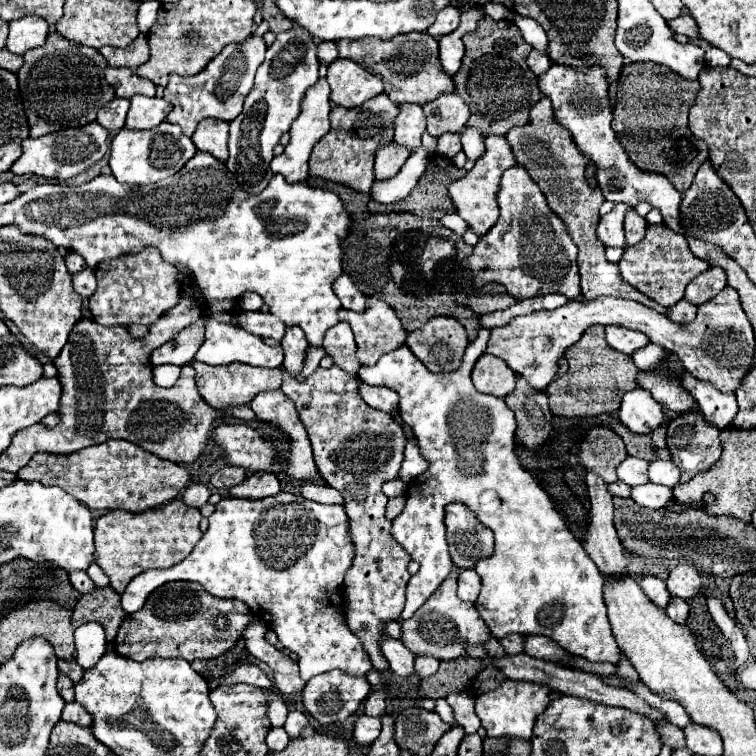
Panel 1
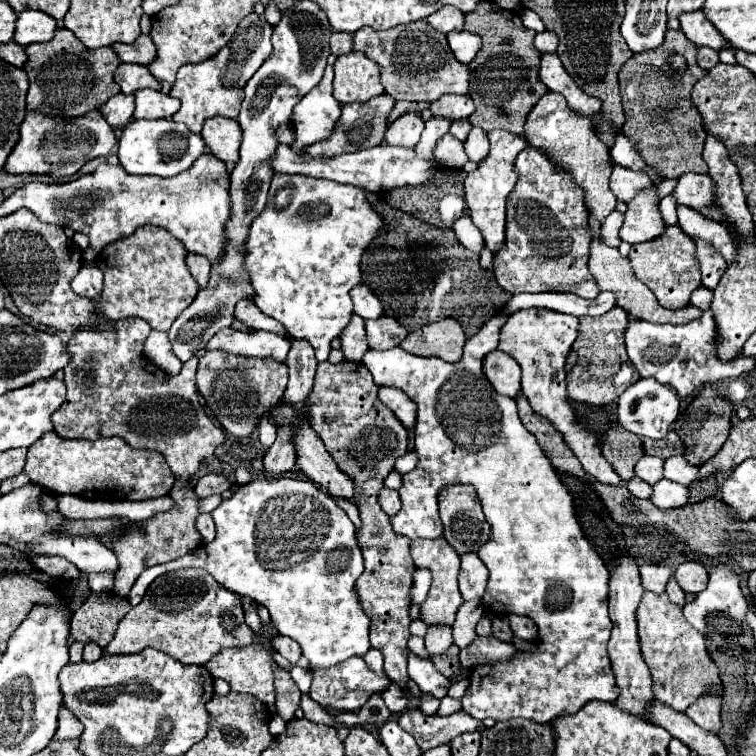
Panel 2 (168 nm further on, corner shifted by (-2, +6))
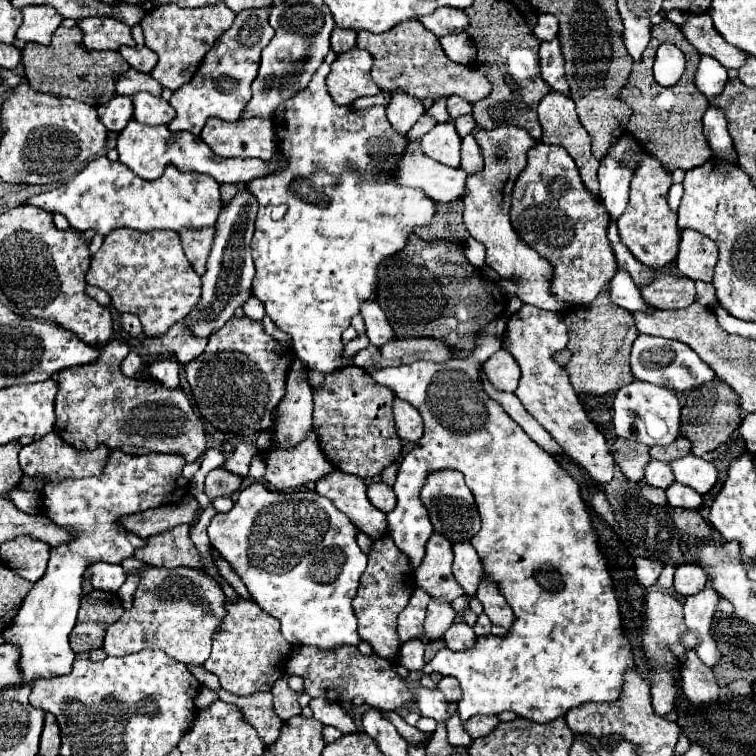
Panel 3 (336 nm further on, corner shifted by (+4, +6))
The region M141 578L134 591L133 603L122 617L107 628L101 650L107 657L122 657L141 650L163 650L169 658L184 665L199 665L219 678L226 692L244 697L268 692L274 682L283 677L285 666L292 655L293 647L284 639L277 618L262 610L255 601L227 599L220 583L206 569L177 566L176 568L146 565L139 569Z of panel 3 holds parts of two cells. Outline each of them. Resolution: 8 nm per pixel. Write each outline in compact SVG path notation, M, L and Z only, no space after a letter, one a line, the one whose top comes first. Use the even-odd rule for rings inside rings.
M146 565L139 569L141 578L134 591L133 603L122 617L107 628L101 650L107 657L122 657L141 650L163 650L169 658L184 665L204 664L211 654L214 637L224 623L226 599L220 583L212 578L206 569L177 566L176 568L153 567Z
M239 598L235 602L230 599L225 602L227 615L214 637L211 654L202 666L218 676L220 686L236 697L268 692L274 682L283 677L293 647L282 636L279 620L262 610L255 601Z

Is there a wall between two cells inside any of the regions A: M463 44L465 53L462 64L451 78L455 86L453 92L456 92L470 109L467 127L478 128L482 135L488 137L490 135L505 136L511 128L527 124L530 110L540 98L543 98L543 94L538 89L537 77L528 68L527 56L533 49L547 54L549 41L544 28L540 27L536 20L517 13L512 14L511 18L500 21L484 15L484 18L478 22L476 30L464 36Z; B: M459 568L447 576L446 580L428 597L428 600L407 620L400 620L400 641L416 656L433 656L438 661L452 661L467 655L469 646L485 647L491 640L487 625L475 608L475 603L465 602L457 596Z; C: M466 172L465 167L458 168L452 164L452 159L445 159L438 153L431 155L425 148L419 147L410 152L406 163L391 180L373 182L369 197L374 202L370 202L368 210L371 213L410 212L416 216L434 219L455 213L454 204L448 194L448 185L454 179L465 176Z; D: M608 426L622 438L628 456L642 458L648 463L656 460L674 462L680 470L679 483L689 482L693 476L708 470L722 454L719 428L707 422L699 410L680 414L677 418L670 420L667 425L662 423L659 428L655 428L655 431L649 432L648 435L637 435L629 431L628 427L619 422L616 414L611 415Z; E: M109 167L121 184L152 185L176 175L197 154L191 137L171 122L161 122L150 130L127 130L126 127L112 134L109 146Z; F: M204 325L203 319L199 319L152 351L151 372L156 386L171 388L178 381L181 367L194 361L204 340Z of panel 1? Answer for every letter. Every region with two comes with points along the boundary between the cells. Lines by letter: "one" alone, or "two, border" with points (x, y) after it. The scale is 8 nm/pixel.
A: two, border (511, 17), (523, 39), (532, 49)
B: one
C: two, border (430, 154), (422, 175), (401, 200), (390, 204), (374, 202)
D: two, border (667, 425), (665, 433), (666, 447), (671, 459)
E: one
F: two, border (153, 365), (167, 363), (180, 367)

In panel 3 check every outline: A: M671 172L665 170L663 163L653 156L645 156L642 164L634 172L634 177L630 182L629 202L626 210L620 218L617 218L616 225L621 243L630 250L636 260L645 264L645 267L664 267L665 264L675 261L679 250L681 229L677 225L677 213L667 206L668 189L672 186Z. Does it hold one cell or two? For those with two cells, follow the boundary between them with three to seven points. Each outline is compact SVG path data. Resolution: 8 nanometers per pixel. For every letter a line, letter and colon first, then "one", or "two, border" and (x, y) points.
A: one

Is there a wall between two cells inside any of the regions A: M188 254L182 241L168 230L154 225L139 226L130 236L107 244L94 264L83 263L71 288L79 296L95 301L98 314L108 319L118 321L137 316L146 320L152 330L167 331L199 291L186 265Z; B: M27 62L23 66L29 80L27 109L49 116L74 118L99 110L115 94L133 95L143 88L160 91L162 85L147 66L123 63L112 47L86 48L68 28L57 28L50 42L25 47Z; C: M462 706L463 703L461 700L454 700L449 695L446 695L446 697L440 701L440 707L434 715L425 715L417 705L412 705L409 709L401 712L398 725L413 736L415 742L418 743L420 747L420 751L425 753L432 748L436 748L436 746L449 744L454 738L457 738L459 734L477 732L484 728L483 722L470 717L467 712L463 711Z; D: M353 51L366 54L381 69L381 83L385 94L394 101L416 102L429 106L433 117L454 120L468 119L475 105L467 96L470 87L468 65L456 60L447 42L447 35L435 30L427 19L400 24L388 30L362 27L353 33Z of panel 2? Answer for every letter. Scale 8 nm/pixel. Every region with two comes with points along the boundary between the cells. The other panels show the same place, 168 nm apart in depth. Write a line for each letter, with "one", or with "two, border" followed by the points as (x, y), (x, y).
A: two, border (94, 264), (102, 272), (102, 288), (96, 302)
B: two, border (123, 63), (113, 74), (113, 79), (121, 92)
C: two, border (462, 711), (456, 711), (447, 715), (434, 713)
D: two, border (466, 95), (445, 93), (427, 105)

